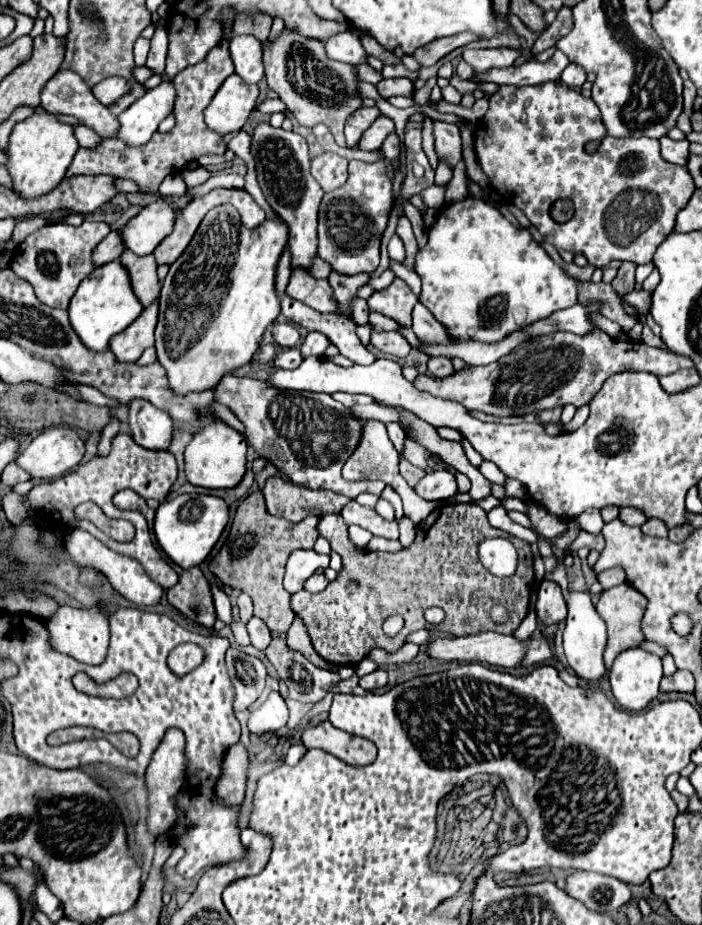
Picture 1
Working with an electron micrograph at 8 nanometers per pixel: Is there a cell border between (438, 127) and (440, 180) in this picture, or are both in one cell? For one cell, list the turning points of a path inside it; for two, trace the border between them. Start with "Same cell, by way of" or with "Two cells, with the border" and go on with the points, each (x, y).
Two cells, with the border (440, 160), (444, 160), (449, 165), (449, 168), (452, 169)

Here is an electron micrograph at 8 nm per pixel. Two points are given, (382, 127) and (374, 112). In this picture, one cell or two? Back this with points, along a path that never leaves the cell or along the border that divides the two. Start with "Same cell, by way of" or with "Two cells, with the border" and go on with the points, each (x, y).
Two cells, with the border (357, 147), (361, 134), (382, 115)

